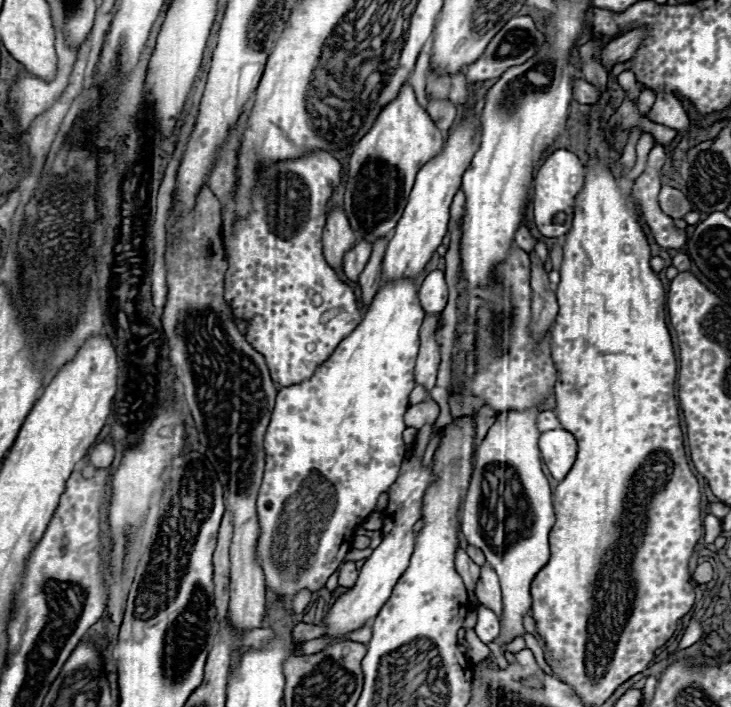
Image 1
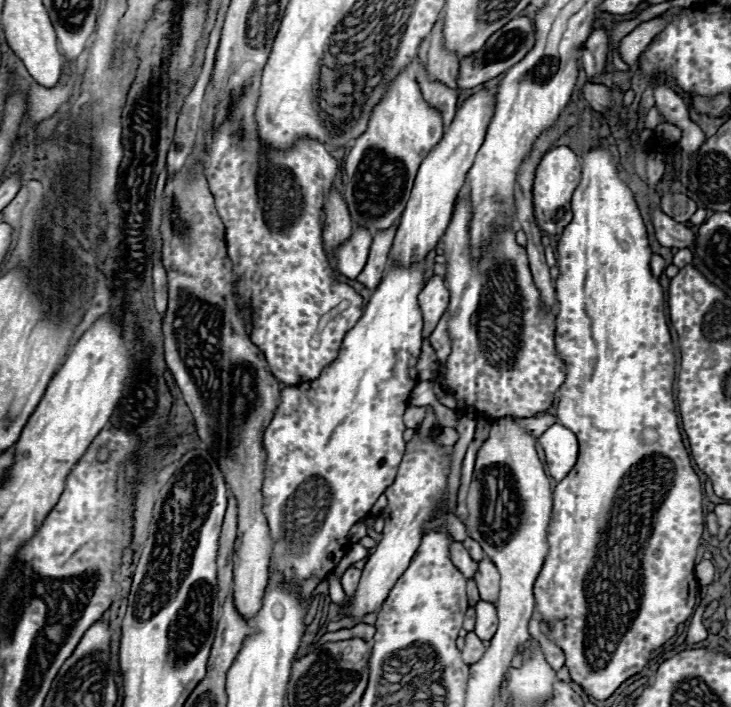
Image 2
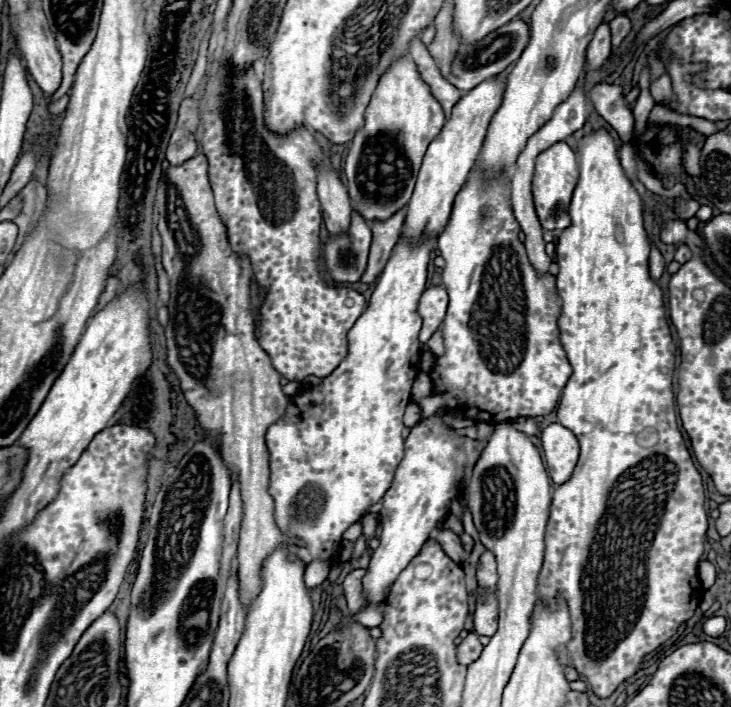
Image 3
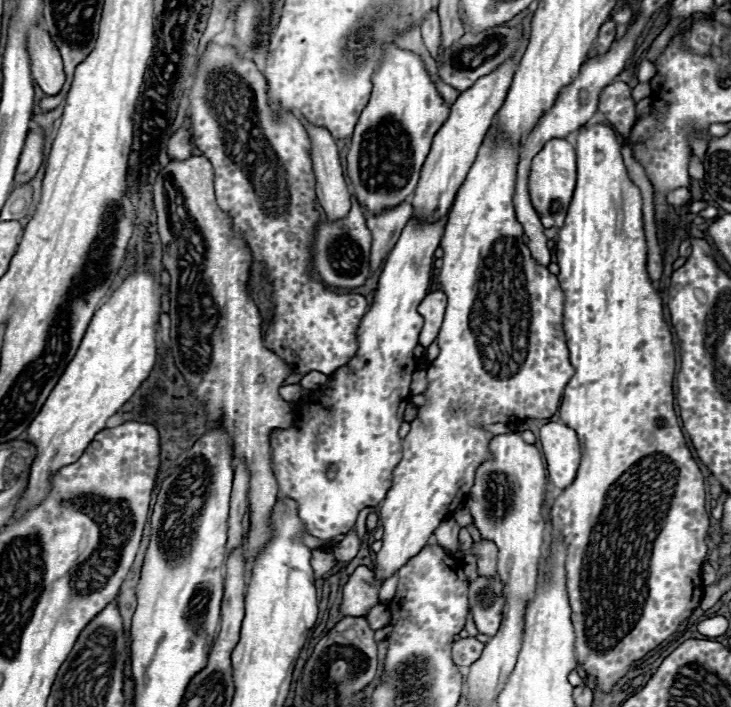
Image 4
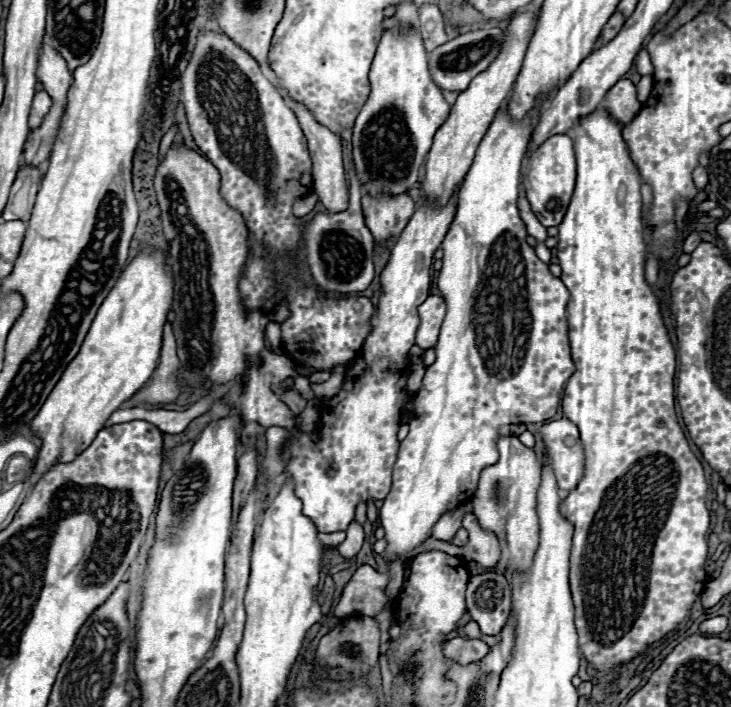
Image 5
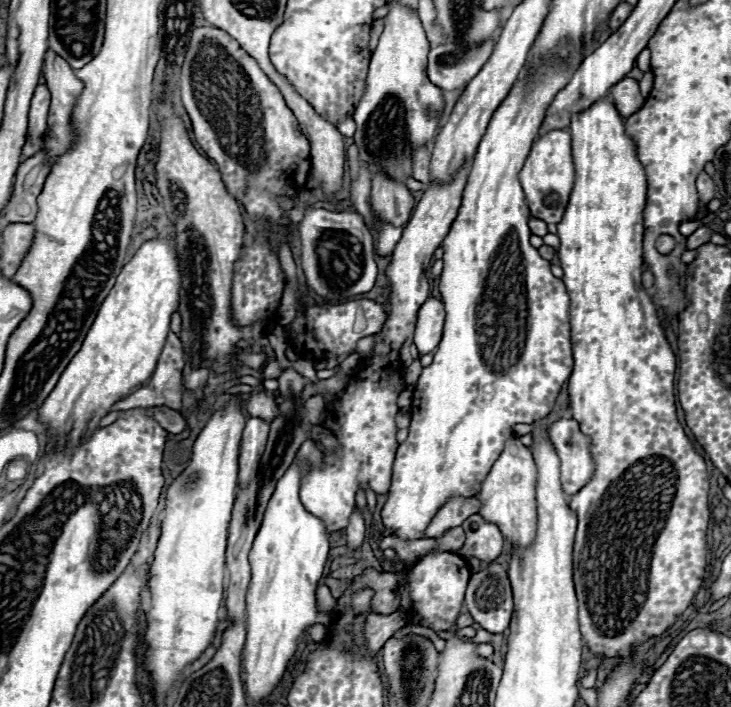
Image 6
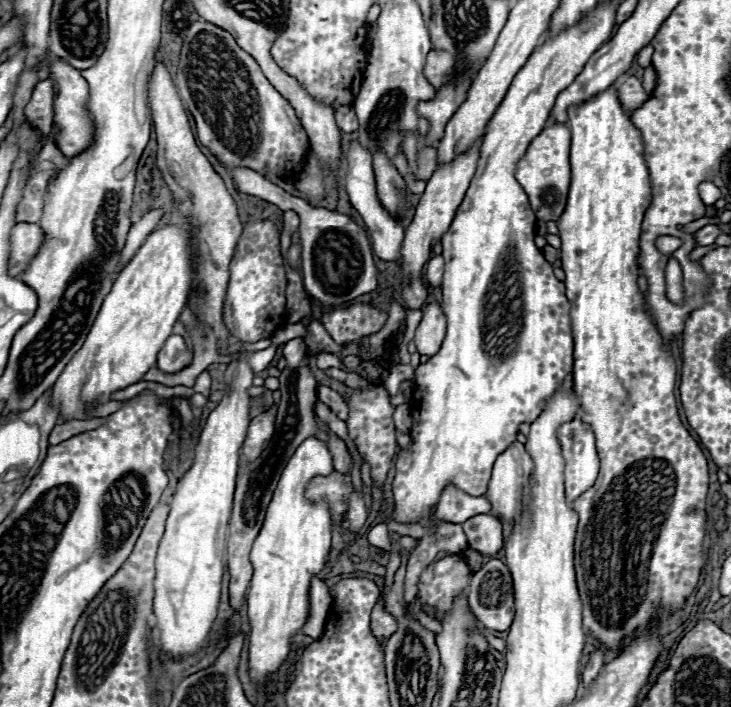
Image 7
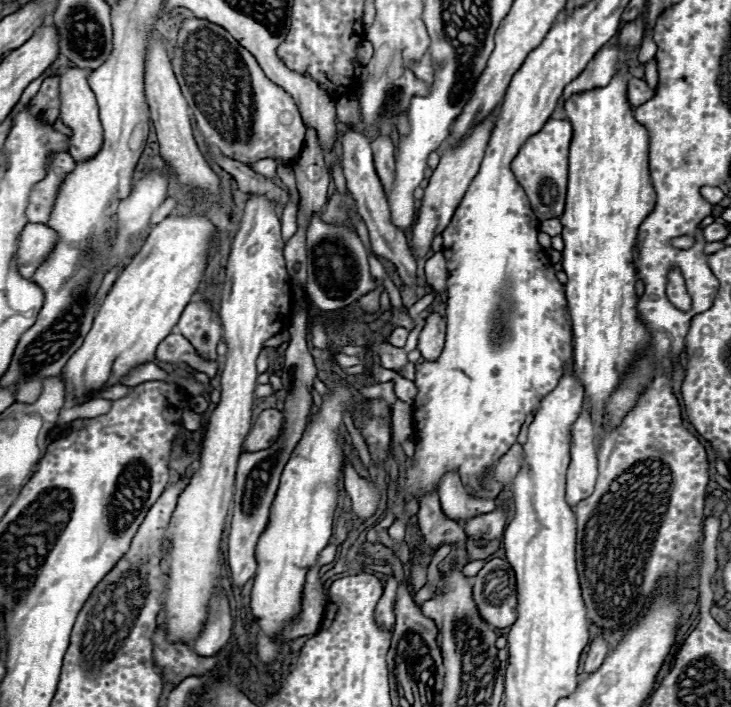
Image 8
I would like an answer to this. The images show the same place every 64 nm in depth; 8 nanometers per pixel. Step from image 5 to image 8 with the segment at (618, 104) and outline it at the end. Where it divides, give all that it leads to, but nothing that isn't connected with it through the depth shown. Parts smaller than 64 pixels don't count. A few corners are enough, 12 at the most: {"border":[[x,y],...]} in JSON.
{"border":[[628,80],[626,96],[632,108],[654,98],[644,80]]}

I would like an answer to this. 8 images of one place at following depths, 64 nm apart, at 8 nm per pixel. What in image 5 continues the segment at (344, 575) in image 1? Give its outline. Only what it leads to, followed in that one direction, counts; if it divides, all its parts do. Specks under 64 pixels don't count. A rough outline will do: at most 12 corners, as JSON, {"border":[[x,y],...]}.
{"border":[[360,566],[334,614],[374,616],[392,608],[388,576]]}

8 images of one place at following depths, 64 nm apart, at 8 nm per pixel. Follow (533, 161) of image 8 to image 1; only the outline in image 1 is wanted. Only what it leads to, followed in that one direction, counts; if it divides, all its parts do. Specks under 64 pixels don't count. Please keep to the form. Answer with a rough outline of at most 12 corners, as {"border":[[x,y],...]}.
{"border":[[552,152],[536,174],[534,224],[546,238],[572,228],[584,166]]}

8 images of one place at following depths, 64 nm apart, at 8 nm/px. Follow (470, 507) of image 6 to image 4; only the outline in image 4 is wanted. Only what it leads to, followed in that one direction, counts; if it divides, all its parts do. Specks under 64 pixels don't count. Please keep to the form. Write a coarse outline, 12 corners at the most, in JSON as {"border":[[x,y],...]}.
{"border":[[454,518],[442,520],[434,532],[436,542],[454,558],[464,556],[458,544]]}

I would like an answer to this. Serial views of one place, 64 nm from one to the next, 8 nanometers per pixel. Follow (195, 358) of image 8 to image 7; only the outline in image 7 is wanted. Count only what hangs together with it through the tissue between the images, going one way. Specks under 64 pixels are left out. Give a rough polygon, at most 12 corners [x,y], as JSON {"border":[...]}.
{"border":[[172,334],[158,354],[158,370],[176,374],[192,362],[184,338]]}

